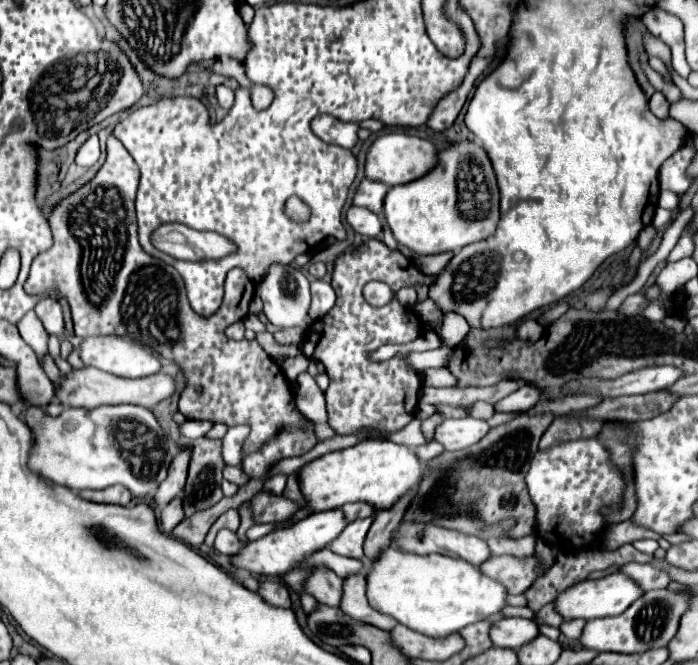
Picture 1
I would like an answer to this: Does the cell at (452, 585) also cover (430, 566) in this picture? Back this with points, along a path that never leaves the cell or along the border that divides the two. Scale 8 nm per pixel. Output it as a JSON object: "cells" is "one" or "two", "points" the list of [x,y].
{"cells":"one","points":[[442,573]]}

